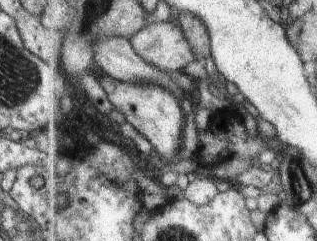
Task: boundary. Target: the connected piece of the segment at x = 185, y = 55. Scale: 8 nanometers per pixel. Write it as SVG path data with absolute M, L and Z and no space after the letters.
M171 20L149 23L132 42L147 61L168 72L183 71L195 60L203 62L182 25L177 26Z

